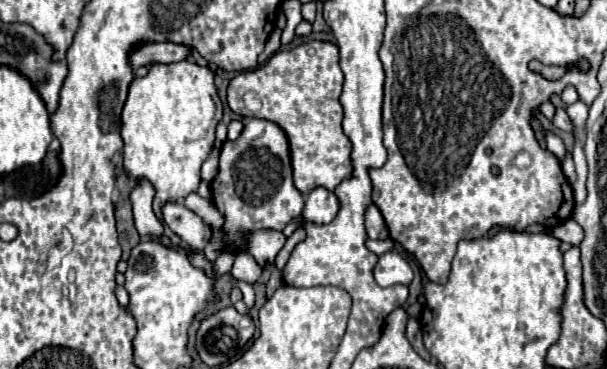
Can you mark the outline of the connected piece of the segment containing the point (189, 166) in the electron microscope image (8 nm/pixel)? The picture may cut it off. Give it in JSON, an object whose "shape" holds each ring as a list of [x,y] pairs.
{"shape":[[[192,60],[150,66],[144,78],[132,80],[128,100],[122,110],[123,167],[132,180],[146,178],[154,184],[156,188],[154,212],[164,226],[164,234],[176,245],[180,244],[180,238],[168,230],[168,225],[162,218],[162,204],[182,200],[190,192],[196,192],[200,186],[200,166],[212,152],[214,132],[222,118],[222,102],[214,84],[214,76],[216,74],[210,66],[200,66]]]}

